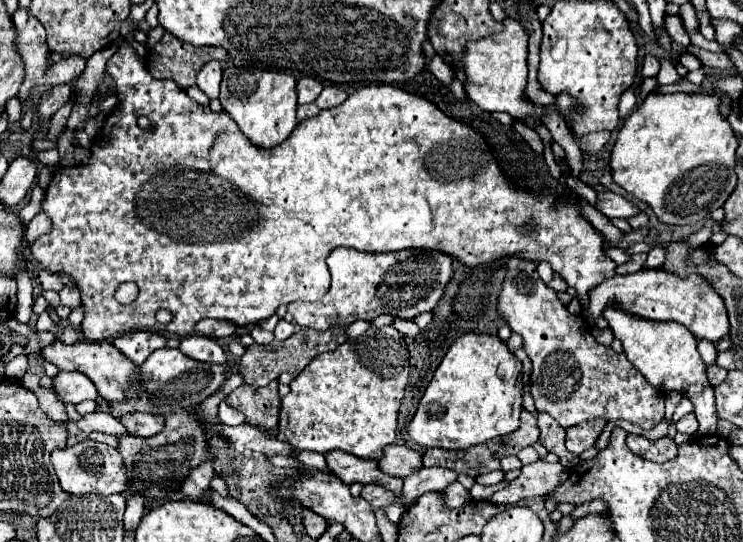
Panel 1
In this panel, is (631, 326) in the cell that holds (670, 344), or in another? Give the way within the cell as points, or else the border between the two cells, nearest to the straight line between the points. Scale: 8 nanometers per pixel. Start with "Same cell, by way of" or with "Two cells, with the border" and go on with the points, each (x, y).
Same cell, by way of (651, 335)

